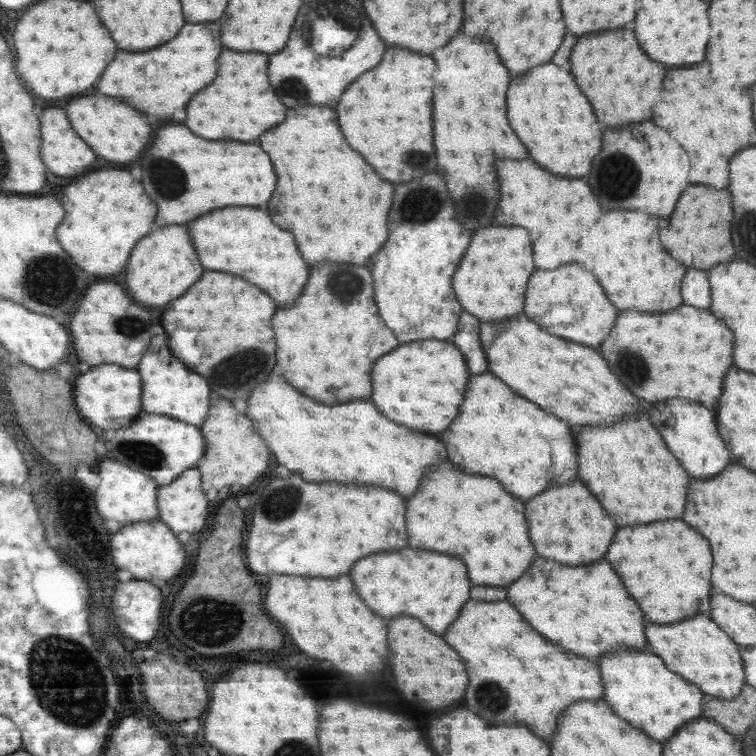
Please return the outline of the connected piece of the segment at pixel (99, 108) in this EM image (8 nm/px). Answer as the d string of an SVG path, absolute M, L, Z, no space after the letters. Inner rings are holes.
M80 96L68 102L66 111L70 116L70 122L74 122L74 130L78 130L78 134L82 134L82 138L86 138L86 142L90 142L94 150L98 150L98 156L110 162L124 164L136 160L140 152L146 150L152 136L152 128L144 118L144 114L118 102L116 98Z

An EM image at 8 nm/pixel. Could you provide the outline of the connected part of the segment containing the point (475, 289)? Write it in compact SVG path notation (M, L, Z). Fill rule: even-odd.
M520 226L482 228L474 232L470 254L465 256L466 262L460 262L462 270L454 274L454 290L458 290L458 302L466 306L466 312L474 314L482 322L500 322L518 316L524 310L528 278L536 268L532 262L532 242L528 230Z

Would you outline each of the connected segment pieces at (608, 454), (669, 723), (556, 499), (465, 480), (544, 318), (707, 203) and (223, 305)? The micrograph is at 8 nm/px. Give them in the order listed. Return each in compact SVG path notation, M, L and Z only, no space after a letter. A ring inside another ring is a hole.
M630 416L622 422L616 422L614 426L584 426L578 432L576 445L578 457L582 458L582 478L598 498L602 498L602 506L618 518L618 526L636 526L636 524L648 524L658 520L672 520L680 518L682 510L686 506L686 488L692 480L690 474L684 472L685 467L680 460L676 460L658 430L652 426L648 416Z
M622 647L606 653L598 663L599 666L602 666L600 669L605 684L605 702L613 708L618 716L634 727L645 731L650 738L657 739L659 743L668 741L686 722L702 718L704 713L702 709L706 699L704 692L700 687L694 686L694 683L690 683L689 679L682 678L682 675L671 671L658 655L646 650L639 651Z
M570 482L538 494L538 498L526 502L526 514L530 514L530 538L538 546L538 556L554 558L568 566L590 564L602 558L616 532L616 522L582 482Z
M444 460L442 466L434 466L422 482L422 490L414 494L410 502L410 546L416 550L436 550L442 554L454 554L470 566L470 578L480 586L508 586L520 578L520 574L530 566L536 556L534 546L528 538L528 526L524 516L524 504L508 494L502 484L494 478L482 478L476 474L466 474L454 464Z
M567 264L558 270L538 270L538 274L530 278L526 314L528 318L534 318L534 322L542 322L550 334L558 334L560 338L596 348L600 342L604 342L610 328L614 326L618 310L606 298L596 276L582 270L577 264Z
M690 186L690 190L682 194L682 202L678 202L678 210L674 210L670 216L670 226L662 229L662 242L666 242L666 250L670 250L670 254L674 254L674 258L686 263L686 266L709 272L714 264L728 263L736 258L730 240L732 218L728 190Z
M206 272L206 278L202 278L202 282L198 282L198 286L190 290L190 294L186 294L186 298L172 302L164 310L162 326L166 334L170 334L170 350L174 350L174 354L178 354L178 358L182 358L186 366L190 362L190 370L198 370L198 374L206 374L206 378L210 378L210 386L214 386L212 389L218 396L228 400L241 398L247 402L248 394L258 384L266 382L268 374L274 370L276 364L276 356L274 356L276 342L274 342L274 332L270 328L270 320L274 312L276 312L274 300L268 294L264 294L258 286L238 276L230 276L226 272ZM188 332L192 332L194 336L192 346L188 346Z

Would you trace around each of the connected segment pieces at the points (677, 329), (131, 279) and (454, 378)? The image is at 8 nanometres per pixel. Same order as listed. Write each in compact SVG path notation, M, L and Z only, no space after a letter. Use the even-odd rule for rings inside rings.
M685 302L676 309L662 311L660 314L646 314L640 310L626 310L618 314L618 326L614 326L614 334L606 338L600 346L602 354L606 354L606 362L618 370L618 378L648 402L666 400L666 398L688 398L692 402L702 402L702 406L716 406L718 396L722 394L722 378L726 370L732 366L732 346L734 336L732 330L722 320L718 320L712 311L687 305Z
M166 226L138 242L138 250L134 250L134 258L130 258L126 270L126 284L140 304L164 306L180 298L202 276L202 272L204 268L200 266L186 226Z
M410 342L398 346L398 350L392 350L386 358L378 358L378 366L374 366L374 394L370 398L382 406L382 414L386 414L386 418L394 418L394 422L402 422L402 426L414 426L414 430L434 434L444 432L458 416L466 380L468 368L464 356L452 342Z

